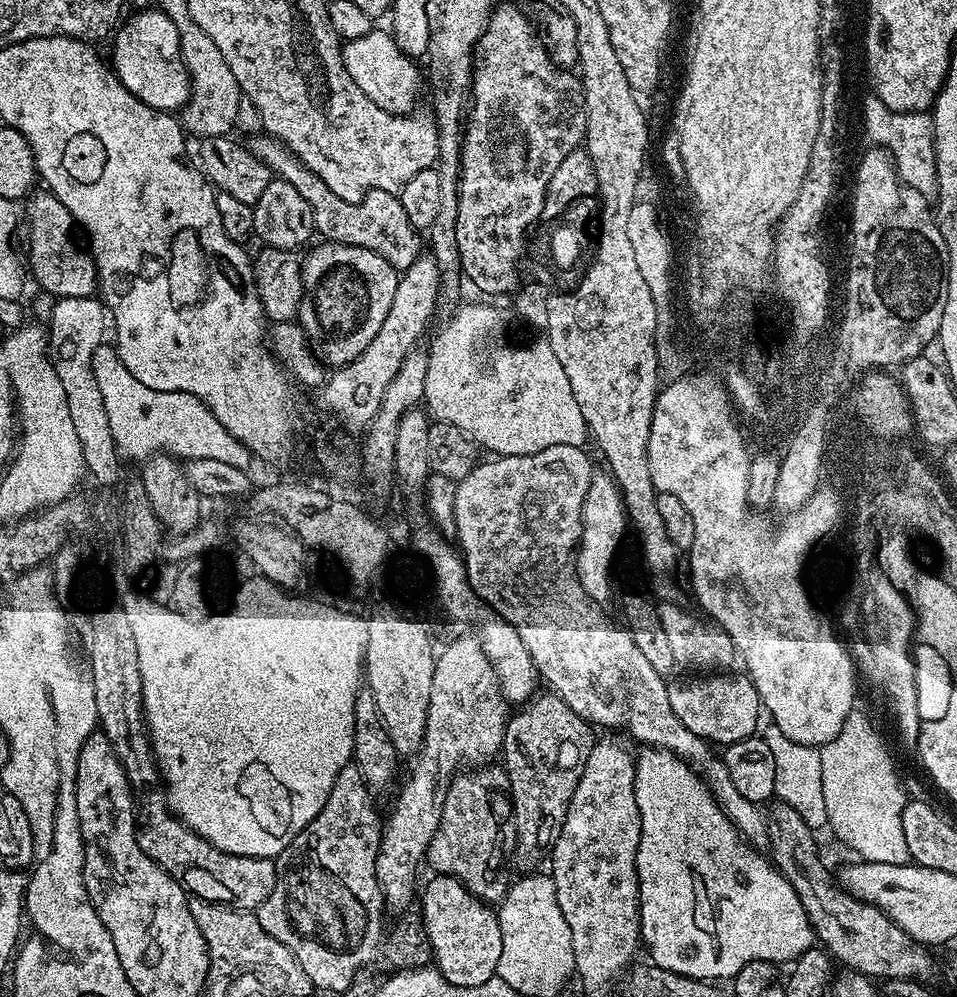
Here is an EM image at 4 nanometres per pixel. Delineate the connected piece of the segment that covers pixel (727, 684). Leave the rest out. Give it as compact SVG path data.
M688 674L685 680L673 679L668 684L670 710L678 714L678 722L713 746L727 746L753 735L762 717L760 695L752 679L746 674L728 675L732 674Z

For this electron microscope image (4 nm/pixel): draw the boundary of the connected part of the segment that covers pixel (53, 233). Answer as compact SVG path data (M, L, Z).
M41 190L40 193L38 192L39 191L27 201L27 204L29 203L28 212L32 215L32 221L28 224L28 244L32 247L32 253L26 256L26 264L30 269L31 279L33 276L33 278L36 279L37 286L40 287L42 291L49 292L52 298L95 297L98 292L96 261L93 260L91 251L84 250L84 252L79 252L79 250L76 249L76 232L78 236L78 225L76 221L72 219L70 210L66 210L66 206L62 206L62 202L57 196L53 196L52 193L47 190Z

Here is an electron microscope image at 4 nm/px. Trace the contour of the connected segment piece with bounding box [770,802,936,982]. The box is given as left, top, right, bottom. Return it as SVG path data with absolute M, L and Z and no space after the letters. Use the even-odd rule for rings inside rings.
M781 802L773 803L772 806L772 816L770 812L772 827L770 856L776 867L780 869L780 873L786 877L794 886L796 893L800 895L800 901L808 914L808 921L812 924L815 939L839 963L841 960L841 965L845 969L858 971L866 977L886 976L885 978L889 981L896 979L930 981L928 979L936 972L936 960L928 953L931 951L925 945L919 944L914 938L910 938L910 934L902 931L881 908L875 908L867 900L849 898L839 887L832 888L832 880L828 877L827 870L820 865L820 848L816 845L817 833L805 822L802 814L798 814L798 810L794 810L794 806Z

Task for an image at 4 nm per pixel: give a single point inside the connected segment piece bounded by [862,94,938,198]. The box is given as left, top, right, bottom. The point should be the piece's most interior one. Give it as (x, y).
(910, 135)

